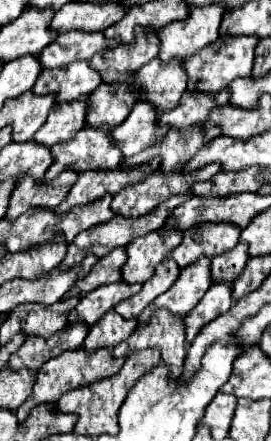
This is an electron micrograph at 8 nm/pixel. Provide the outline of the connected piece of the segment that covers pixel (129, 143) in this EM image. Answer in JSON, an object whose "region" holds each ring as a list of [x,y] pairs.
{"region":[[[135,103],[129,117],[113,129],[113,145],[121,149],[123,157],[141,153],[153,147],[169,129],[157,127],[157,113],[149,103]]]}

